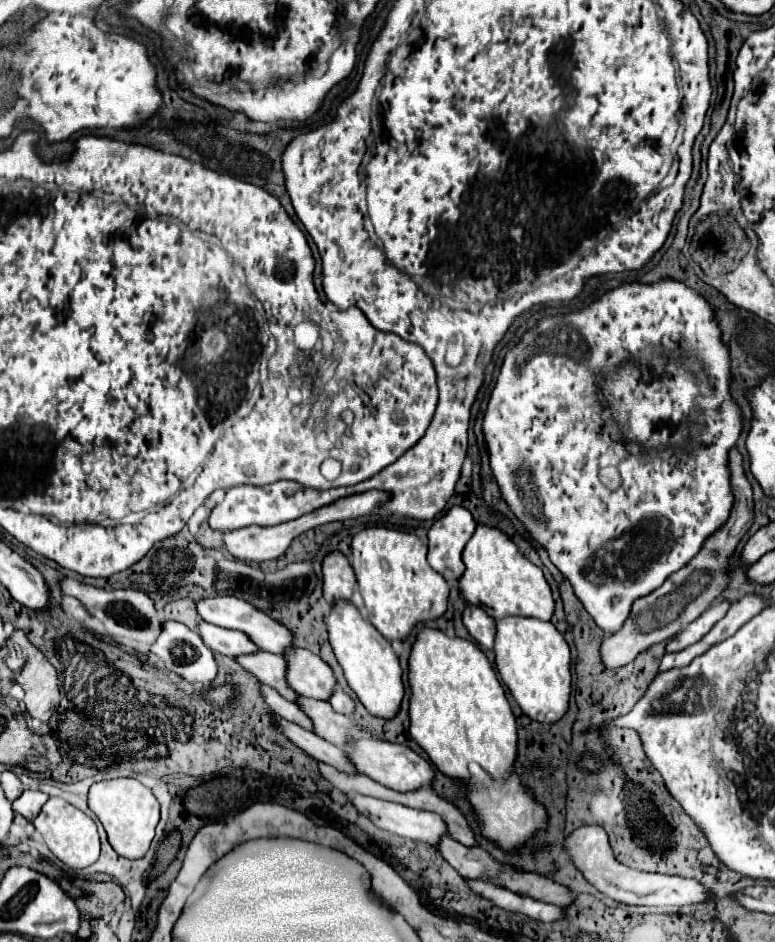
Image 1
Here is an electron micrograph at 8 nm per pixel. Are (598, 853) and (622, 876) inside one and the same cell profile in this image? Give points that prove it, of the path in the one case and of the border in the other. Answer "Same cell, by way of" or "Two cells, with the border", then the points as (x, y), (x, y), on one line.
Same cell, by way of (610, 865)

